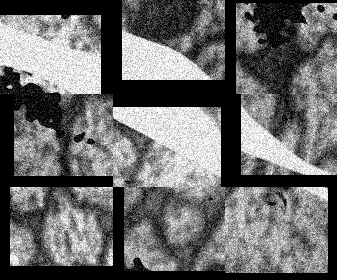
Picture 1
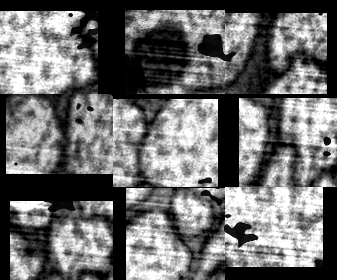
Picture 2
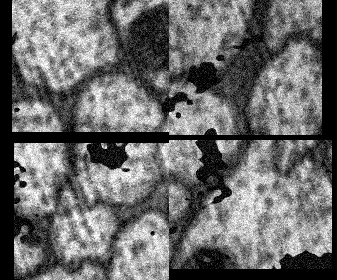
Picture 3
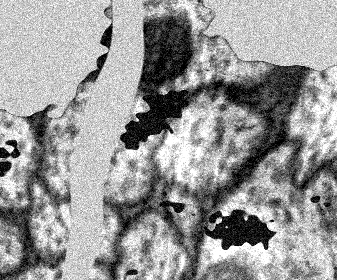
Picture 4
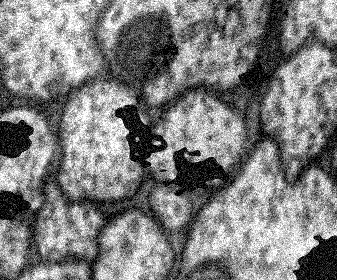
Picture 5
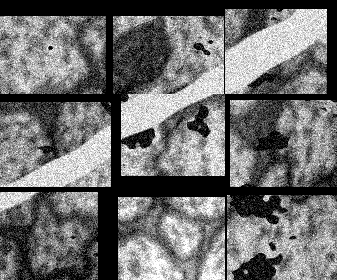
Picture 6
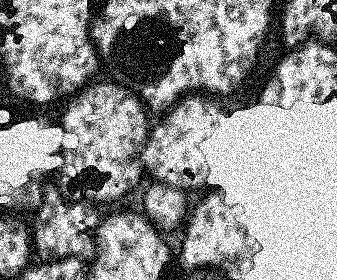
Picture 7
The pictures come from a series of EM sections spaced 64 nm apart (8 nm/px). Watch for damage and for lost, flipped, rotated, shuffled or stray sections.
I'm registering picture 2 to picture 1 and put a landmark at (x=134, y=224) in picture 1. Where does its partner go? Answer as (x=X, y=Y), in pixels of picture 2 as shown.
(x=148, y=210)

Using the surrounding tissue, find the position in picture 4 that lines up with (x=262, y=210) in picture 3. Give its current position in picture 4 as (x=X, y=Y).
(x=284, y=225)

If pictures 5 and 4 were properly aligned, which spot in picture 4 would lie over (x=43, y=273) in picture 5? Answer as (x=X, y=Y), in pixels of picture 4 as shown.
(x=38, y=272)

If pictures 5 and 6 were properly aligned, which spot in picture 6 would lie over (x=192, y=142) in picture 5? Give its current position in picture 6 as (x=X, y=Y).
(x=210, y=151)

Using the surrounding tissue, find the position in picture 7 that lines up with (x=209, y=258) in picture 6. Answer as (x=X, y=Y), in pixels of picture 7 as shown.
(x=195, y=229)

